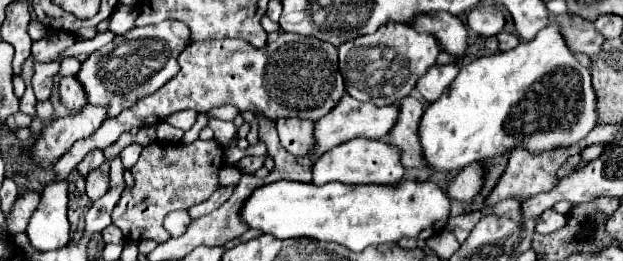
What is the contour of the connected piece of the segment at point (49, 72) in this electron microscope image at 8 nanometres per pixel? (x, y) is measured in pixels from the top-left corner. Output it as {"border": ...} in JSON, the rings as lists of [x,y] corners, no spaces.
{"border":[[[61,60],[49,62],[49,64],[39,64],[35,62],[35,74],[33,74],[33,90],[37,100],[49,100],[51,90],[53,90],[53,78],[59,74],[59,64]]]}

